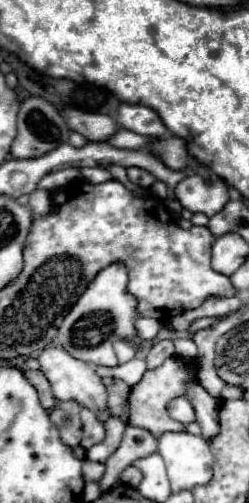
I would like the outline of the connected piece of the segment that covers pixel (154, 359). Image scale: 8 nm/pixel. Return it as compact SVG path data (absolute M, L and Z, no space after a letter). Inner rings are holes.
M159 340L147 354L147 368L157 368L165 358L171 356L171 342L173 340Z

